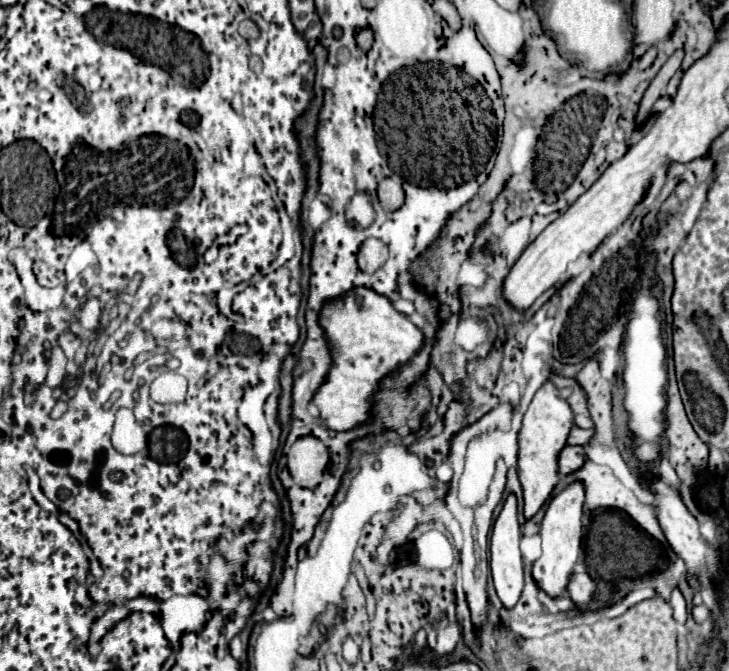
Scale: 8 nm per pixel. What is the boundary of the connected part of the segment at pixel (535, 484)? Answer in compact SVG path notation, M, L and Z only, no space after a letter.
M544 382L524 414L522 430L518 436L518 446L520 446L518 476L524 490L524 518L526 520L530 520L542 508L542 504L548 500L548 496L560 482L558 456L564 450L572 428L574 428L574 414L572 414L570 404L564 400L560 390L552 382Z

